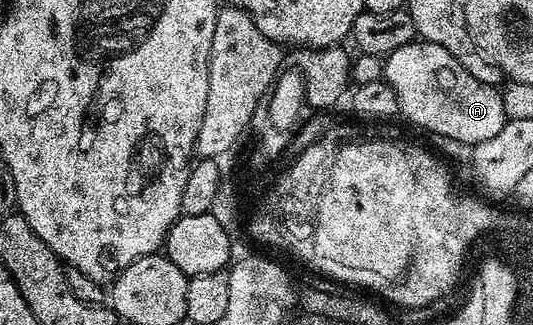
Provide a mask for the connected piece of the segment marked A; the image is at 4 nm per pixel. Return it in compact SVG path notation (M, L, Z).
M419 38L411 40L406 46L394 50L394 54L387 56L383 63L383 80L392 87L398 98L400 116L432 132L433 137L458 138L460 144L475 146L487 140L492 141L494 134L498 134L498 130L502 130L506 123L501 89L486 82L478 82L478 78L474 78L474 74L463 68L454 54L450 54L450 50L434 46L434 42Z

